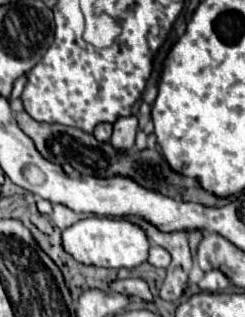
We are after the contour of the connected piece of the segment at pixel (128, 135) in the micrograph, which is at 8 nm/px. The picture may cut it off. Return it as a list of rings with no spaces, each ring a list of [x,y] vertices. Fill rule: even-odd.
[[[136,116],[118,118],[114,122],[114,134],[110,138],[110,144],[116,150],[132,150],[134,148],[134,140],[136,140],[136,132],[138,132]]]

